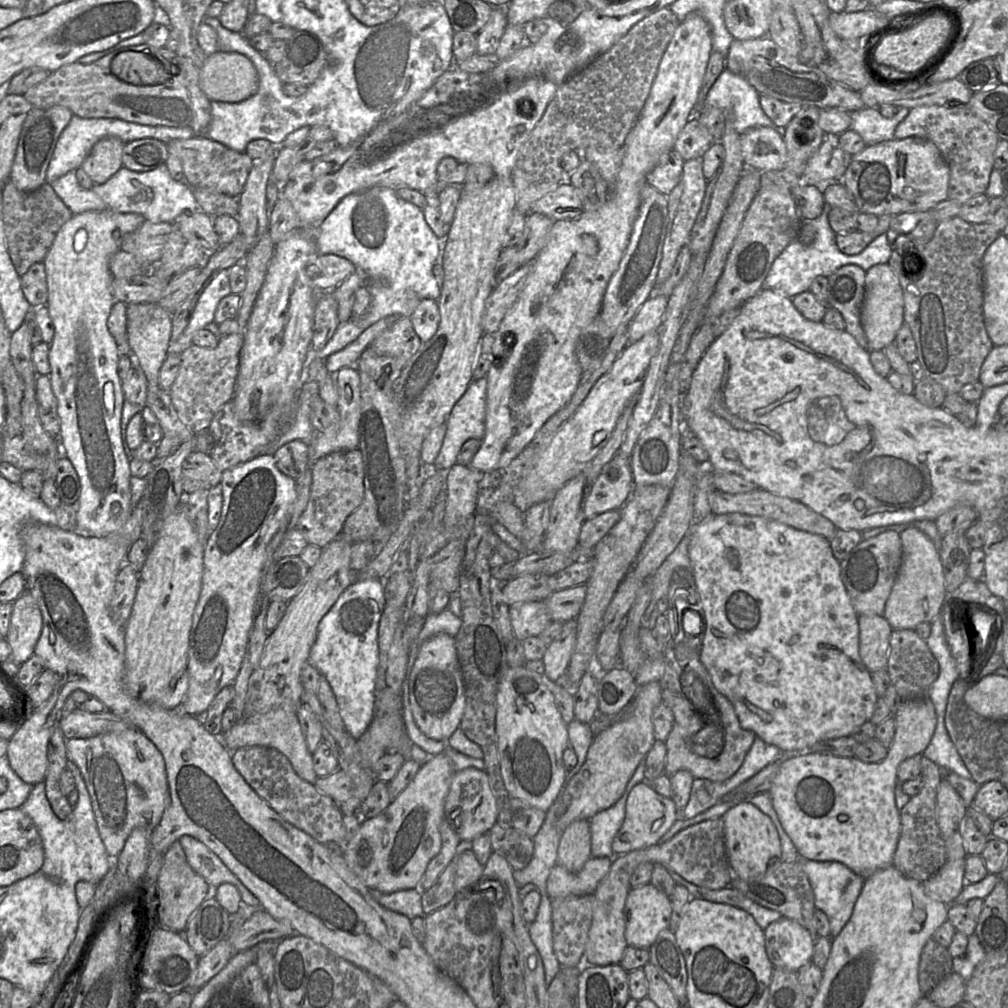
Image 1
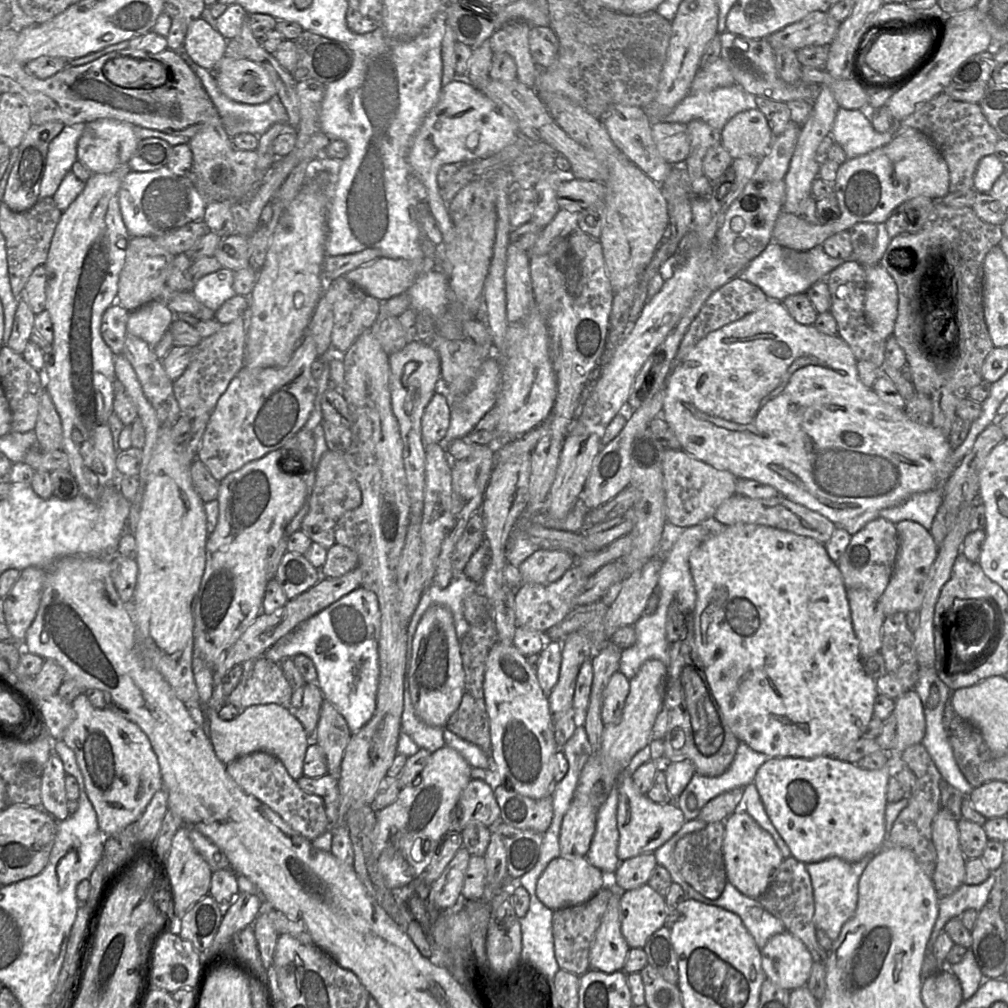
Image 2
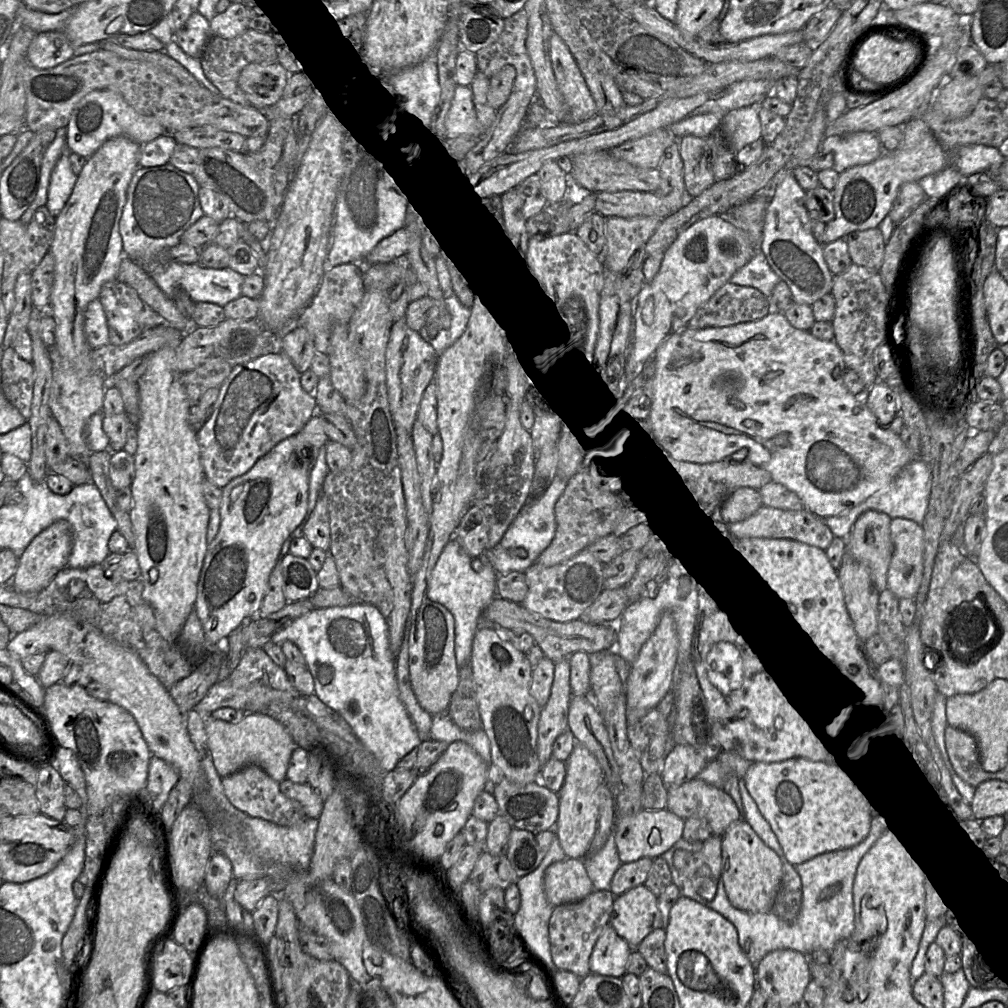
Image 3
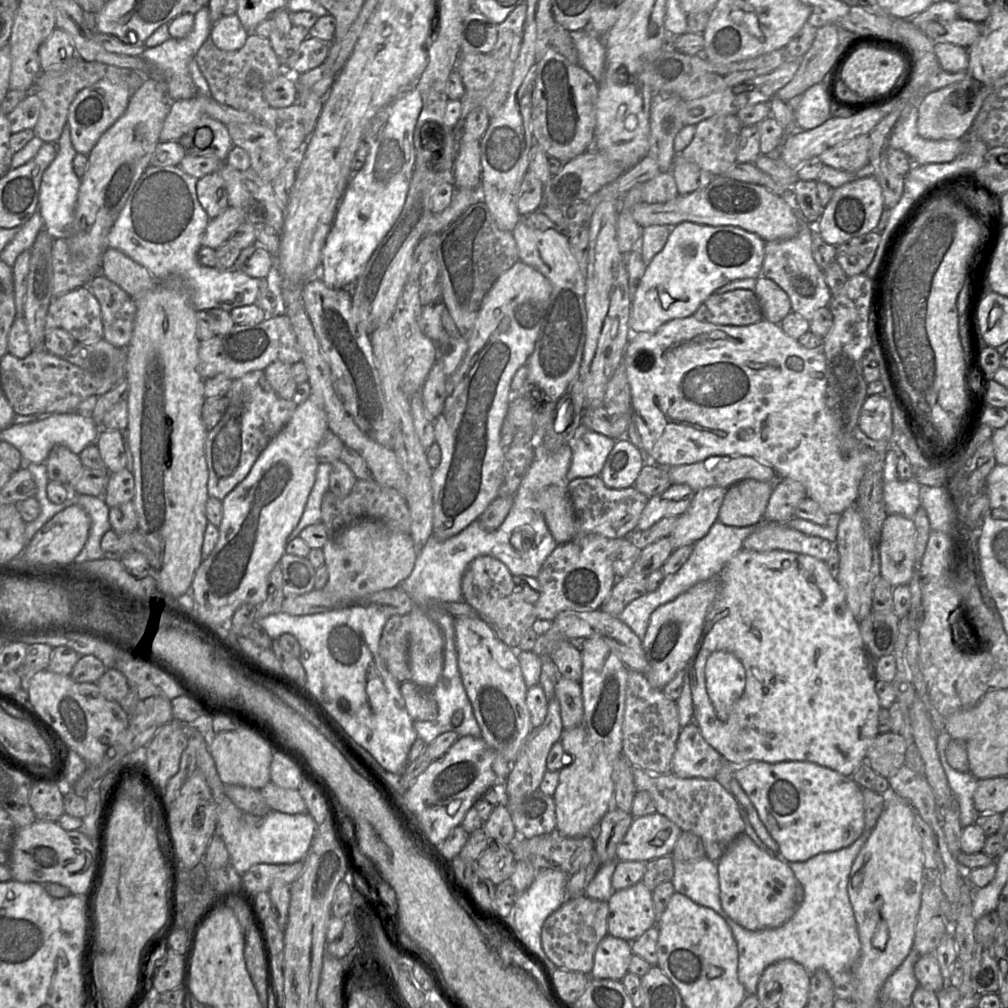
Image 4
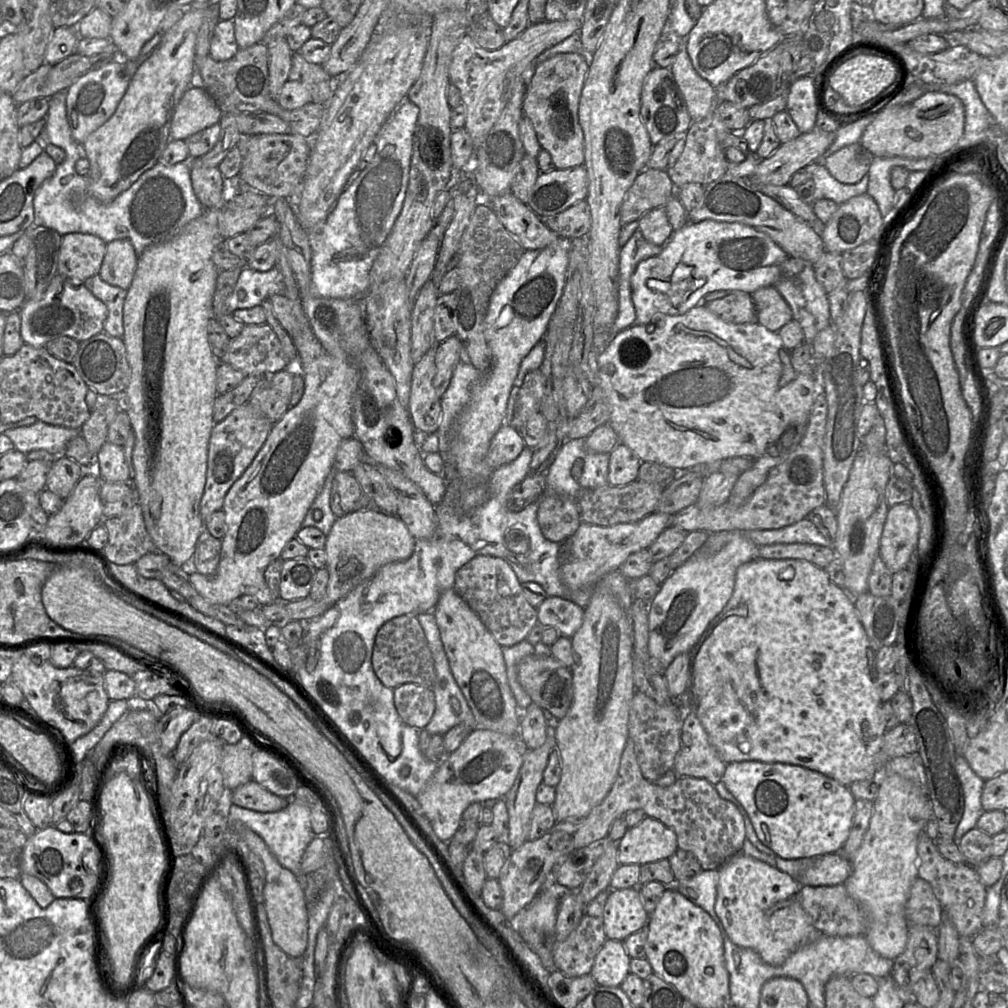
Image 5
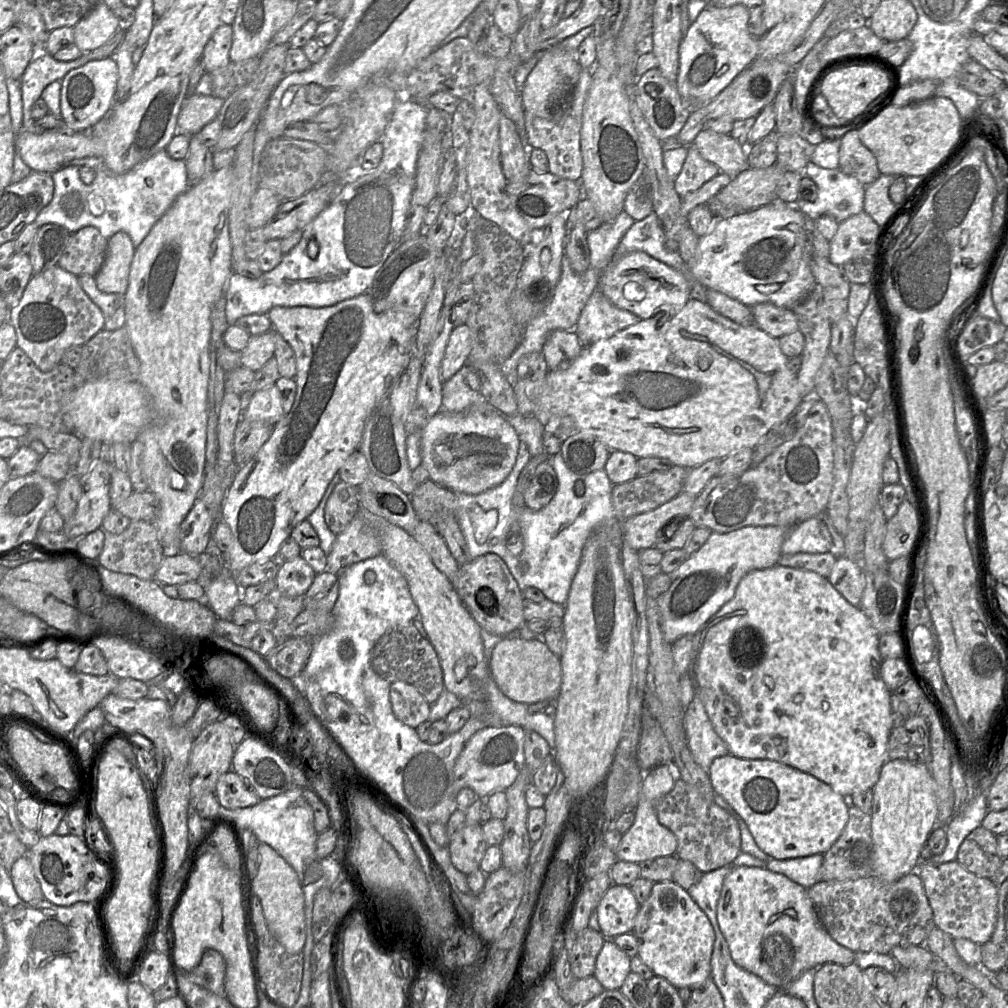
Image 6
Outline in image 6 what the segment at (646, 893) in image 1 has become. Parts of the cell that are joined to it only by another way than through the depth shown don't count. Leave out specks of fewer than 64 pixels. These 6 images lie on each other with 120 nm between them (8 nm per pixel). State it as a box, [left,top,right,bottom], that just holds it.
[595,883,639,939]

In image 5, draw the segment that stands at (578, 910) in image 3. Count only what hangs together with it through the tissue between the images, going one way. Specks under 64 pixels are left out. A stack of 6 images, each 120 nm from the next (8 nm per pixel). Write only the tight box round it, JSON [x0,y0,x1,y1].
[554,914,606,977]

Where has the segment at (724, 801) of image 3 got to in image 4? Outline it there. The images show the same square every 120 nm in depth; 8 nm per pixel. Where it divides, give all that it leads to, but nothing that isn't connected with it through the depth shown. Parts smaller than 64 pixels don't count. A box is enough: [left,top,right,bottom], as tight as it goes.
[632,766,744,862]

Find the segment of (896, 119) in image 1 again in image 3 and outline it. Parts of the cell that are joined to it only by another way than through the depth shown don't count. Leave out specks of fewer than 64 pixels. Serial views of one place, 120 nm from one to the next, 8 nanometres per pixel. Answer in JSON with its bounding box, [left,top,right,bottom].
[832,131,883,173]

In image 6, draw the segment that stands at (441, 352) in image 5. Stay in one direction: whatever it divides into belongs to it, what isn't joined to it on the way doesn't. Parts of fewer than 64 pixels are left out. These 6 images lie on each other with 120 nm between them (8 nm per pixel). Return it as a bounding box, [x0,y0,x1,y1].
[440,324,473,382]

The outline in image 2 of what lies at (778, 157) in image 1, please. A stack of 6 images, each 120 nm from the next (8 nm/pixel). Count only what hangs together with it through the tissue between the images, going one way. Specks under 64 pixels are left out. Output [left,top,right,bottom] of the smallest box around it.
[721,108,774,159]

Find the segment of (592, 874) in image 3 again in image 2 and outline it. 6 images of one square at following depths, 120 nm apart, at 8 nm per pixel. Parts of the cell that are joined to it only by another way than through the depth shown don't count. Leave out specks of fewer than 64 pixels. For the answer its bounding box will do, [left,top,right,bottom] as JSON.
[587,787,620,887]

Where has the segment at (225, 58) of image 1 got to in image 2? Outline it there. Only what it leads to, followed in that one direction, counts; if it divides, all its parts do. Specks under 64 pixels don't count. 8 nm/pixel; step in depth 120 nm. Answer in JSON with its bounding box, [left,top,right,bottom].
[214,58,277,105]

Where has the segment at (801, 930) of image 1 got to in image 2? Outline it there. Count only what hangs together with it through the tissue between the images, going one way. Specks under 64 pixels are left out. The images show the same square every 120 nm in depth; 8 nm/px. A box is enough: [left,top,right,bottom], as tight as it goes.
[761,931,812,991]

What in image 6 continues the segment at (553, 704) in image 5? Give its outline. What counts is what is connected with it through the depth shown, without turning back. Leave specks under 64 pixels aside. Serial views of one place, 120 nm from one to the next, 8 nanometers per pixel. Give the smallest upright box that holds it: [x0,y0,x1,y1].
[488,637,562,705]

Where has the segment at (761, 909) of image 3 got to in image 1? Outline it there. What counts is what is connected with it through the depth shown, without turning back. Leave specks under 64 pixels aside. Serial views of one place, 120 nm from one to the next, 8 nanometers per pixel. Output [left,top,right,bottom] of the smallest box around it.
[723,801,781,880]

